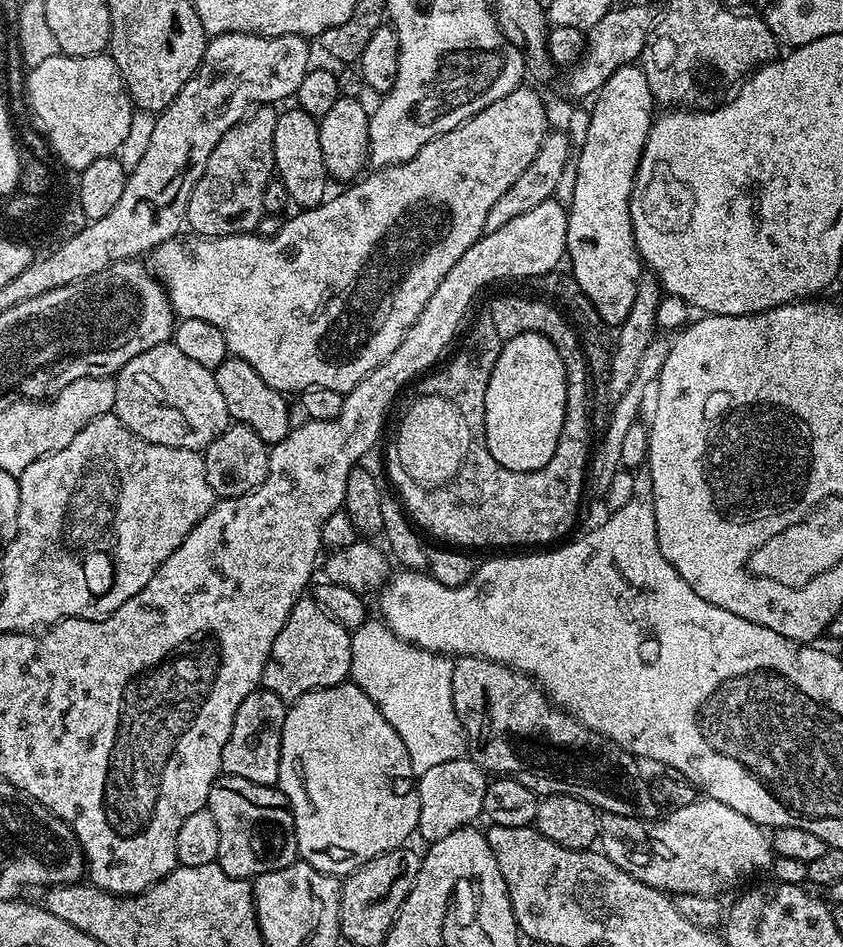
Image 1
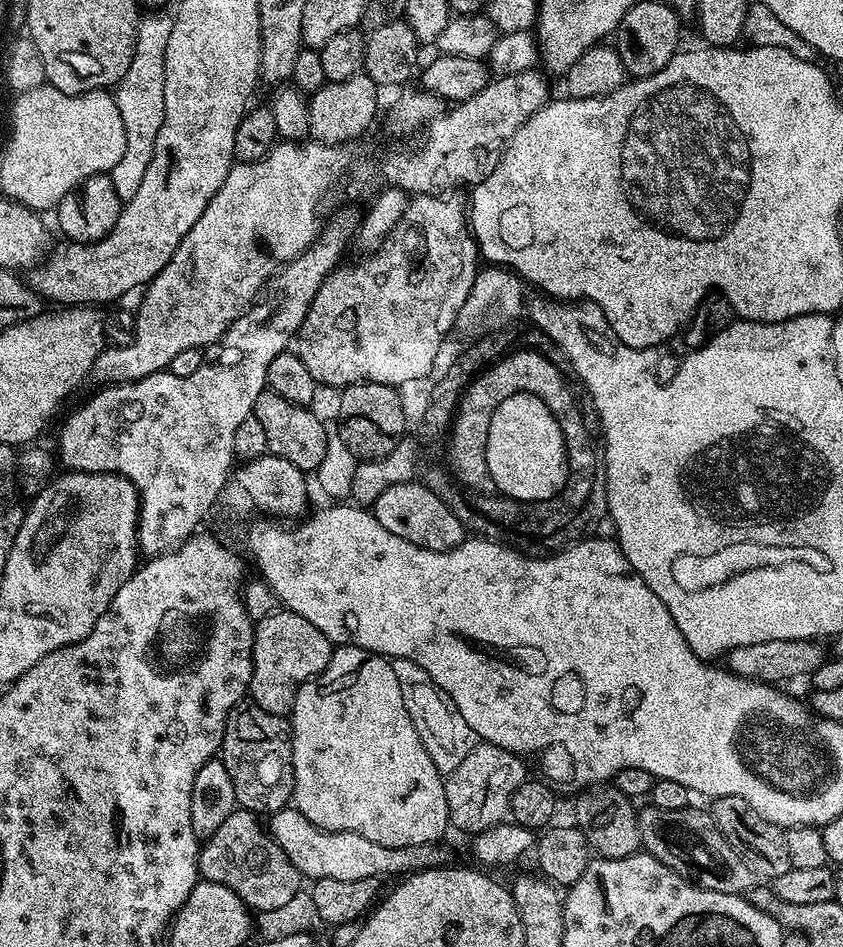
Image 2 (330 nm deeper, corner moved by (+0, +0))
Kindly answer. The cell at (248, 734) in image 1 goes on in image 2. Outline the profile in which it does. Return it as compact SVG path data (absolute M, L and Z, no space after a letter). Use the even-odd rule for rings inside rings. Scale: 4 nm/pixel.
M251 702L234 705L228 711L218 756L230 773L230 782L234 782L236 802L241 809L271 814L289 807L292 799L292 734L285 717L270 714Z

